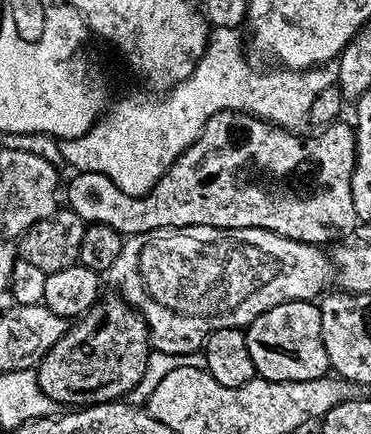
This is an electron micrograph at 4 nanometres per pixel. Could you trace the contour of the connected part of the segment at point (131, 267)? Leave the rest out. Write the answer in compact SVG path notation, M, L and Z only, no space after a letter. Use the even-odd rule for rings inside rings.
M189 225L179 229L157 229L147 233L135 233L127 236L122 242L122 250L117 256L112 267L104 273L106 278L115 285L117 292L127 305L134 306L146 320L146 326L150 328L150 340L153 348L160 353L194 353L203 348L207 337L211 337L216 331L221 329L241 329L245 330L264 311L272 311L280 303L289 301L314 301L321 298L327 292L326 284L332 281L332 257L325 248L309 245L296 239L288 239L284 235L276 235L267 229L221 229L220 227L208 227L207 225Z

